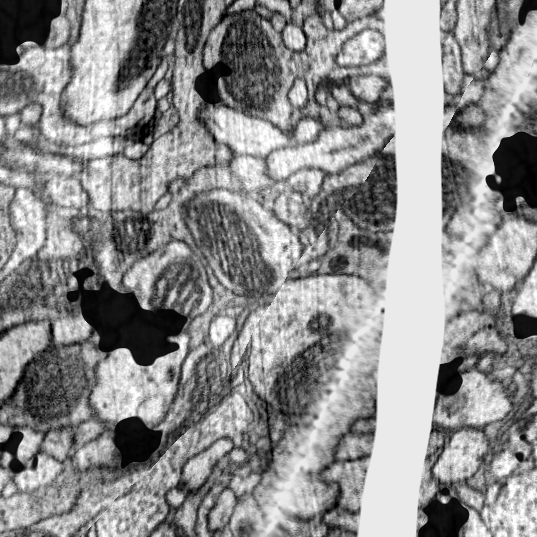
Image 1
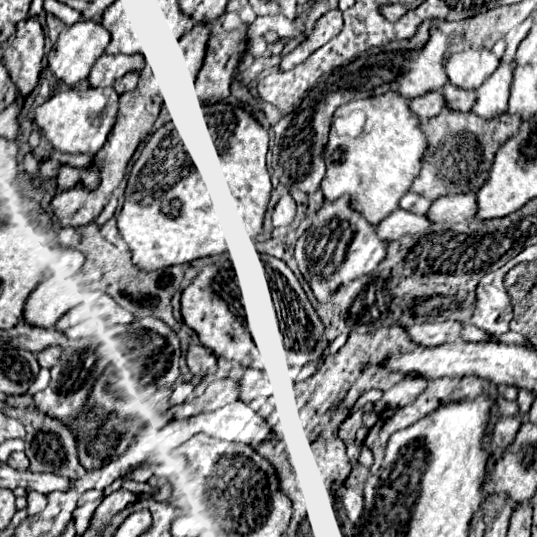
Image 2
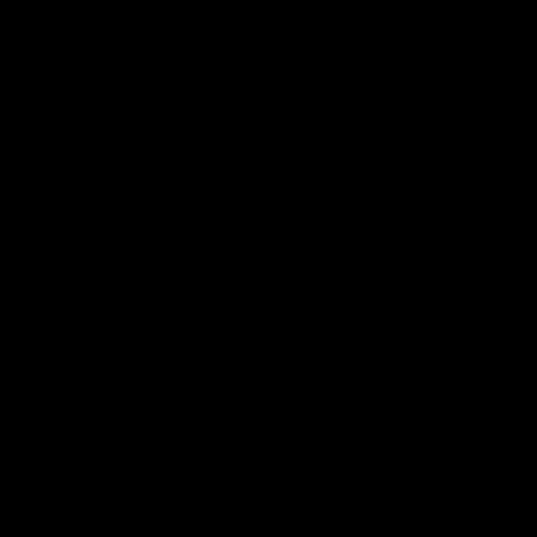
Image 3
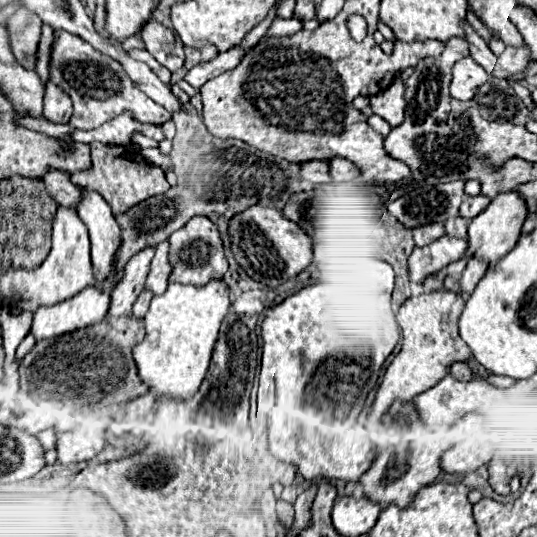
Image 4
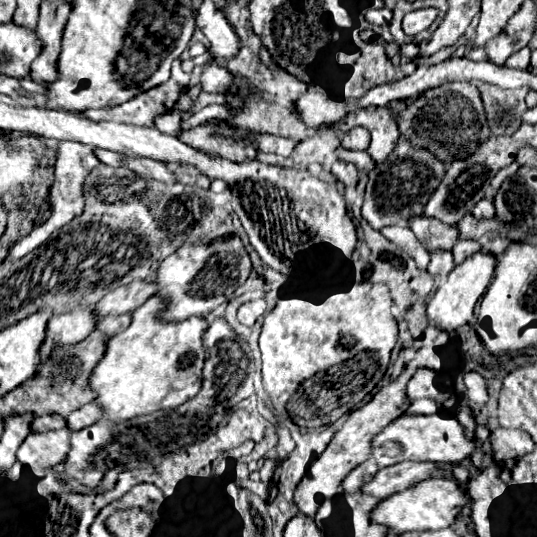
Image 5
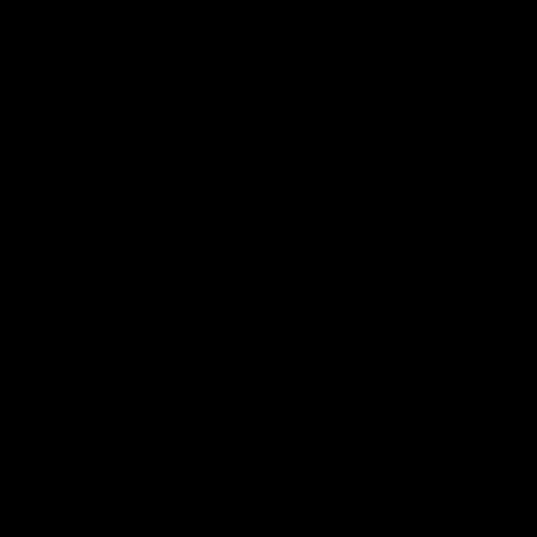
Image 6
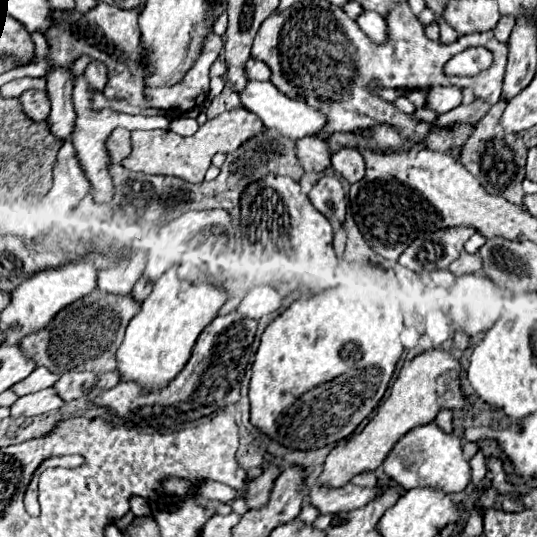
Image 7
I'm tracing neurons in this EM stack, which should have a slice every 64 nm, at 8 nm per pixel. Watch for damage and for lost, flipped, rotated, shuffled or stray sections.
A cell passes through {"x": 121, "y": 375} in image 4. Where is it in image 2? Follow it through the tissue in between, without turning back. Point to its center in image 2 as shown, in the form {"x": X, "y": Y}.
{"x": 459, "y": 147}

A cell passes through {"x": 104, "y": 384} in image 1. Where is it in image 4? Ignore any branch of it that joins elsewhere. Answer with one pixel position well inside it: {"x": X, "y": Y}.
{"x": 182, "y": 328}

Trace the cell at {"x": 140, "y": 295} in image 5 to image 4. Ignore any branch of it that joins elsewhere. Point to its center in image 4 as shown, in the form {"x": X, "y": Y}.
{"x": 158, "y": 278}

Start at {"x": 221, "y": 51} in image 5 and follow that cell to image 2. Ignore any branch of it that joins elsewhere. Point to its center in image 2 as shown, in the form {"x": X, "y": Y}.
{"x": 352, "y": 503}

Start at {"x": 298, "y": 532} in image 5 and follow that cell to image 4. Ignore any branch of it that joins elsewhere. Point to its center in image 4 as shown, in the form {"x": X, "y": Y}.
{"x": 356, "y": 518}

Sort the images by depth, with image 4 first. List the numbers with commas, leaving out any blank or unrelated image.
4, 7, 1, 2, 5

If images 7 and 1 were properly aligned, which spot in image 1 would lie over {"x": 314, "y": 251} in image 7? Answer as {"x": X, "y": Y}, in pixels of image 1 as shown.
{"x": 279, "y": 264}

